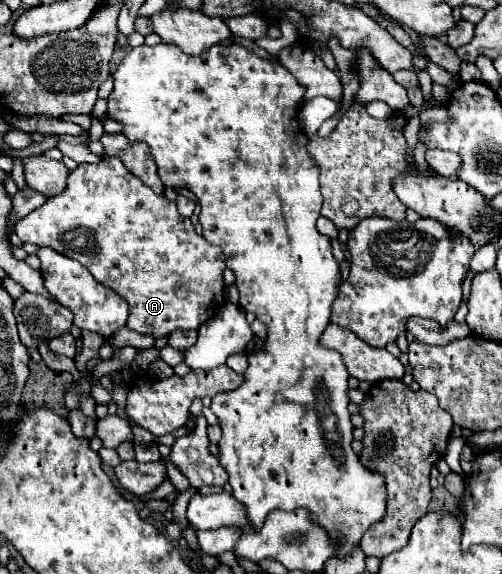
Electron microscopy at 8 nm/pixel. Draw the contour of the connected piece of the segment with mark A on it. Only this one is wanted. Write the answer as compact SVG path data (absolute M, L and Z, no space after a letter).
M104 157L100 163L92 165L92 163L82 163L78 165L70 175L68 175L68 187L64 193L56 195L56 197L50 197L40 209L34 209L32 213L28 213L24 219L20 219L16 223L16 235L20 237L20 241L24 243L34 243L34 245L48 245L52 249L56 249L58 253L70 257L70 259L76 259L80 261L92 275L96 281L100 281L102 285L118 291L130 305L130 315L128 315L128 321L126 325L140 333L140 335L152 335L154 339L158 337L166 337L170 335L174 329L198 329L202 323L206 323L210 317L214 317L214 313L224 305L226 301L226 293L224 293L224 279L222 279L222 273L226 269L226 255L222 253L222 249L218 247L212 247L202 235L198 235L194 231L194 225L188 217L182 217L176 209L176 203L174 201L168 201L166 197L160 197L156 195L148 185L144 185L130 169L126 169L126 165L118 159L118 157Z

